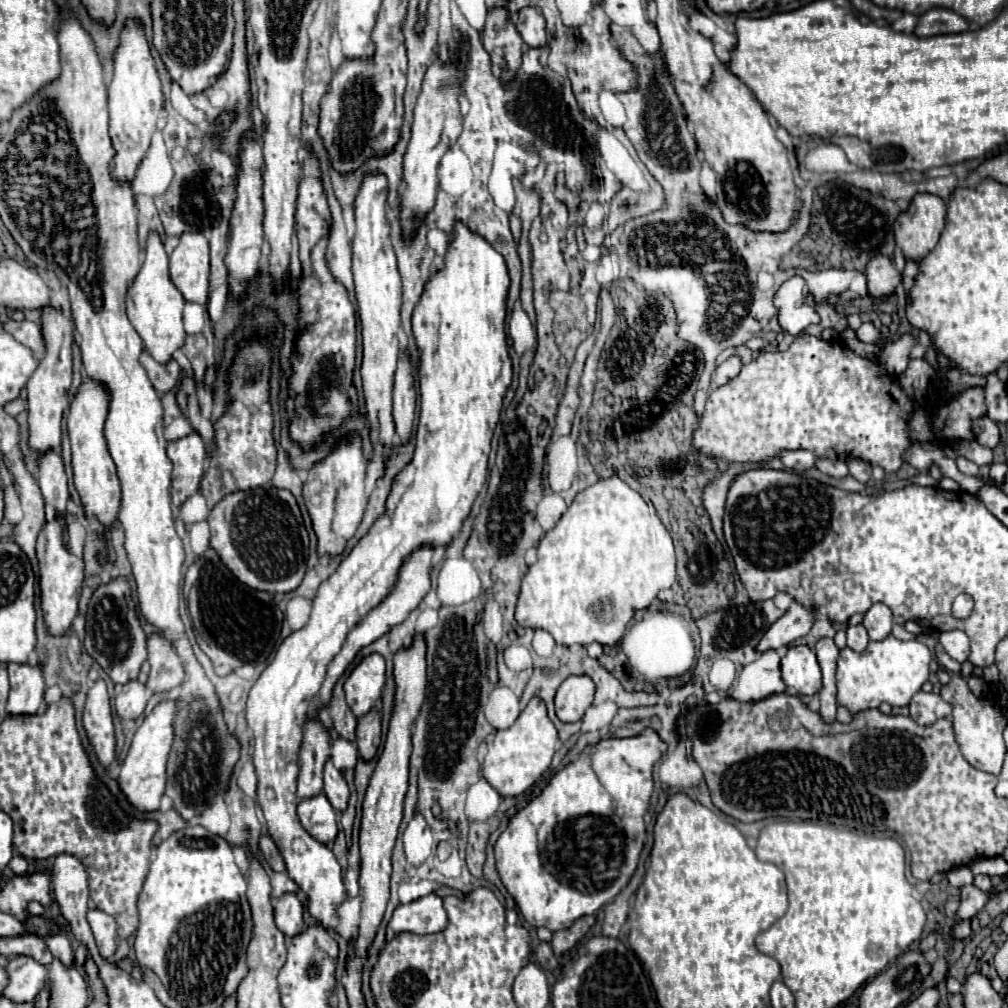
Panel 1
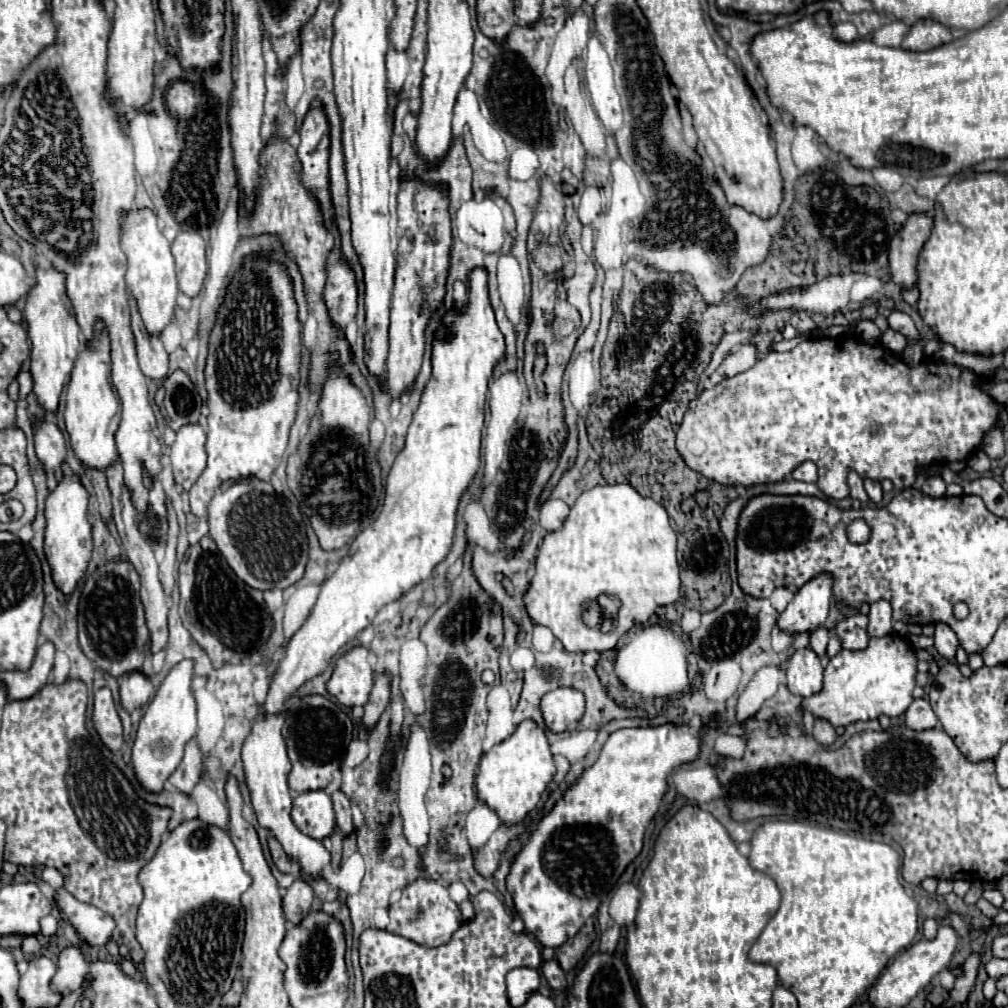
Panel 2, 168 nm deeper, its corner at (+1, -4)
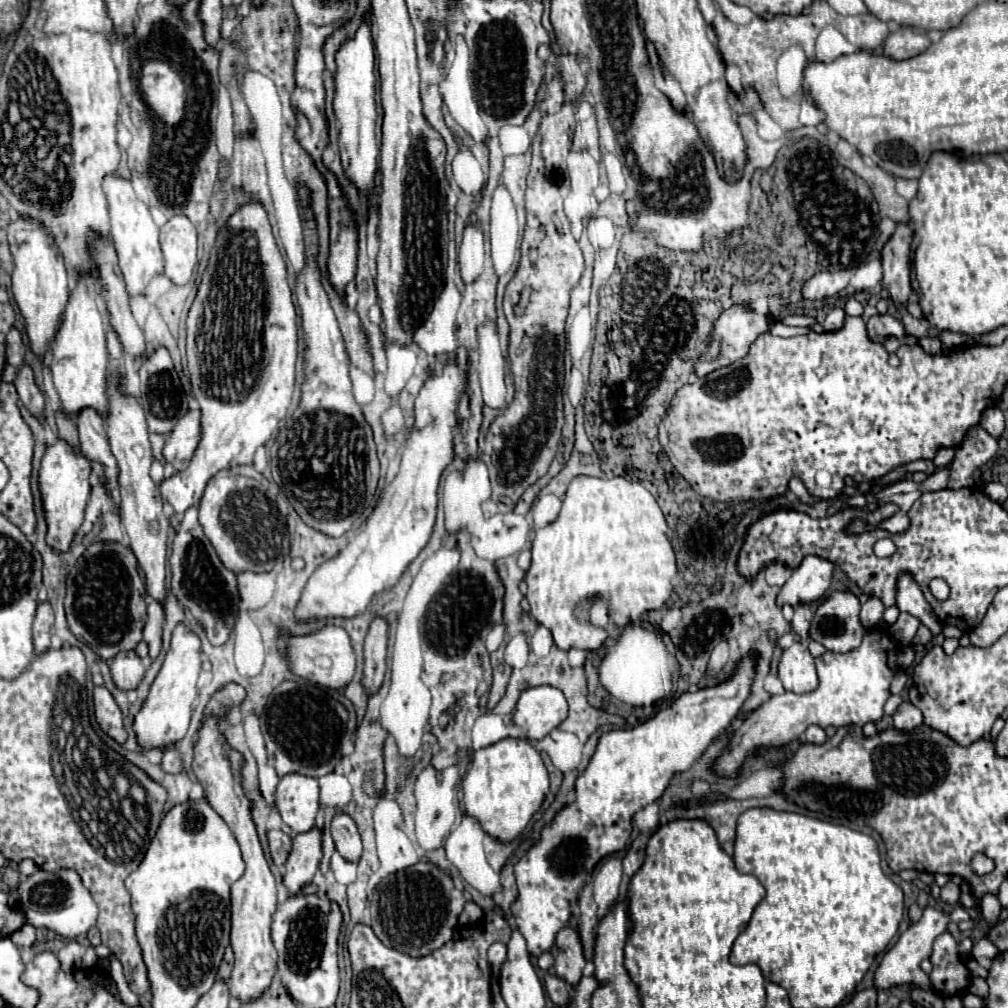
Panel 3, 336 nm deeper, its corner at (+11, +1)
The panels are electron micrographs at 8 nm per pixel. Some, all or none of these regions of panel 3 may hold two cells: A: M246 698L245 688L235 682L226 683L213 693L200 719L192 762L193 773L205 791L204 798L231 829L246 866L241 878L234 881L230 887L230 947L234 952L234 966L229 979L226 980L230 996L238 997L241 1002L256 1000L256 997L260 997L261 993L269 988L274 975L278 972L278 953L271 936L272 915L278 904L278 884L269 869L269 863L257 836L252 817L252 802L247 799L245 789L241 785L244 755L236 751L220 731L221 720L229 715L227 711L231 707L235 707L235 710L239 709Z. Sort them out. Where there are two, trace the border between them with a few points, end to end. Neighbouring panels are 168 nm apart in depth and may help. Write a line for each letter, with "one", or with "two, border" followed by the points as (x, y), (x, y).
A: one

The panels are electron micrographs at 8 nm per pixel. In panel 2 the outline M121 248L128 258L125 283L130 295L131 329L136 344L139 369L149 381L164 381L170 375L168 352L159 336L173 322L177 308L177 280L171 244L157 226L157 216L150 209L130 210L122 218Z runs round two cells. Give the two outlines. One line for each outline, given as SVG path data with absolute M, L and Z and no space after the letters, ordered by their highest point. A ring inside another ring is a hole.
M150 209L130 210L122 218L121 248L128 258L125 283L130 297L135 299L136 308L143 325L151 336L159 337L173 322L177 308L177 280L171 244L157 226L157 216Z
M130 297L131 329L136 344L139 369L149 381L164 381L170 375L168 352L158 337L151 336L139 317L135 299Z

